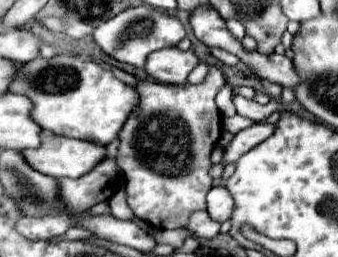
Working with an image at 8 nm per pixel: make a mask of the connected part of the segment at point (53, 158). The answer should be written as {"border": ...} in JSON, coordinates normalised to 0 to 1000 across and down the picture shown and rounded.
{"border":[[[124,506],[118,545],[118,576],[77,576],[59,584],[59,599],[95,654],[154,693],[231,693],[266,669],[314,607],[308,568],[172,529],[142,506]]]}

